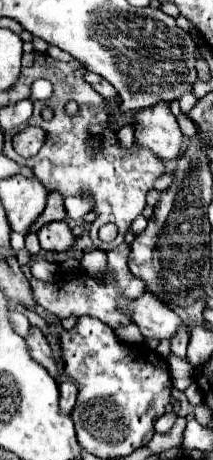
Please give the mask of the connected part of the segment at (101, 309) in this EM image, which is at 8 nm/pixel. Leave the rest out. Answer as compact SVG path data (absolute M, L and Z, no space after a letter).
M121 244L115 250L107 252L107 272L101 280L95 280L83 272L79 272L73 280L69 278L59 278L53 282L43 282L37 278L31 278L31 288L33 294L37 298L37 302L49 310L51 314L55 314L57 318L69 318L69 316L83 316L89 314L93 318L99 318L103 324L111 326L113 330L123 328L127 324L131 324L133 320L119 308L119 298L141 298L141 294L145 294L145 284L141 280L137 280L131 270L129 270L129 244Z

